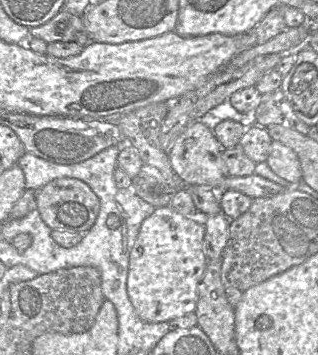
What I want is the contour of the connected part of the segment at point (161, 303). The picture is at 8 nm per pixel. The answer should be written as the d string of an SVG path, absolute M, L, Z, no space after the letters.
M169 206L156 208L143 220L135 244L130 252L127 293L139 318L148 323L169 322L195 312L199 284L204 276L208 259L204 253L205 227L196 217L184 216Z

